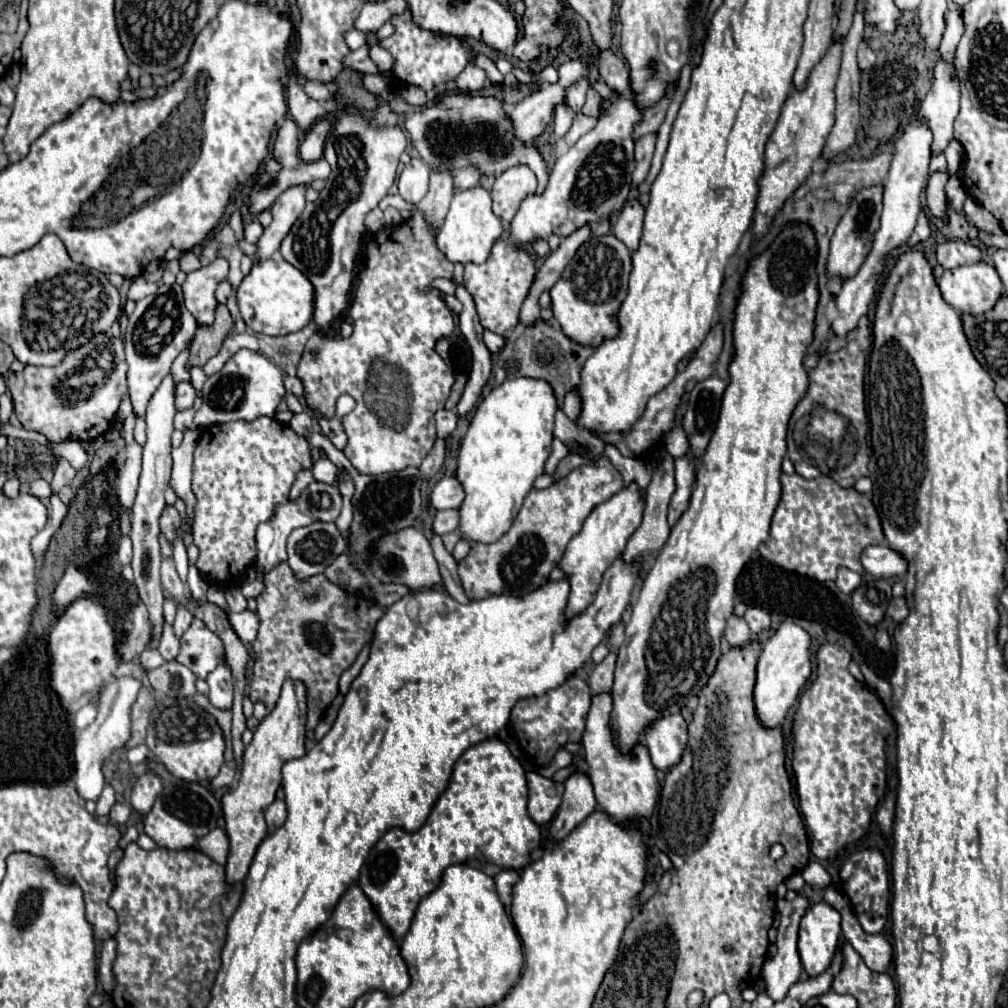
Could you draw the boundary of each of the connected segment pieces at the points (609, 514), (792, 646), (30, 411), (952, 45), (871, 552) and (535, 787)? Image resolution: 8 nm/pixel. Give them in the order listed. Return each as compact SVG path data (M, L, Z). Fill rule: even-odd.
M636 485L624 487L606 503L600 503L584 521L582 531L576 537L572 537L572 541L568 543L566 553L560 561L560 569L568 575L568 583L570 583L566 621L584 613L586 607L594 601L604 571L622 555L628 539L632 537L632 533L638 529L638 523L642 521L642 499L644 497L640 495Z
M784 621L780 629L766 641L756 663L756 685L754 685L754 705L756 717L762 727L778 727L788 709L794 705L800 689L812 673L810 667L810 635L792 621Z
M99 335L99 341L90 341L87 344L70 351L64 361L58 367L36 367L36 365L26 365L22 373L10 373L8 375L8 389L14 399L14 411L20 419L20 423L26 429L42 431L44 435L52 437L70 437L70 439L88 439L100 437L106 433L116 417L116 411L122 403L122 397L128 393L127 370L128 365L125 359L124 342L121 338L107 338L105 335ZM108 348L113 355L114 371L106 375L106 383L94 387L92 399L88 401L76 401L74 405L62 401L58 397L58 385L66 375L72 375L78 365L83 363L93 349L98 350Z
M954 9L954 11L946 13L946 31L944 31L944 37L940 43L940 55L942 55L944 63L948 63L948 65L954 63L952 53L954 53L960 37L962 37L962 15L958 9Z
M886 545L866 547L862 551L860 563L866 573L870 573L872 577L878 577L878 579L906 575L906 561L896 551L890 551L890 547L886 547Z
M528 773L526 781L528 781L528 815L538 827L542 827L552 821L556 809L560 807L564 785L552 783L550 779L538 773Z

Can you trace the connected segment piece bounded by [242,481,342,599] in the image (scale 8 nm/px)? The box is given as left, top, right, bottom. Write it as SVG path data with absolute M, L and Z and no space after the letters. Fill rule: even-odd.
M310 483L300 495L296 501L288 499L280 505L274 507L274 515L260 523L258 529L256 529L256 559L254 559L254 567L258 569L258 575L256 575L256 581L242 587L246 599L250 597L258 597L262 593L262 583L264 583L264 575L274 569L276 565L280 565L282 561L286 561L286 539L288 535L296 529L296 527L304 527L304 525L312 525L316 521L336 521L336 517L340 515L340 509L342 509L342 497L340 497L340 491L332 485L326 485L326 483Z

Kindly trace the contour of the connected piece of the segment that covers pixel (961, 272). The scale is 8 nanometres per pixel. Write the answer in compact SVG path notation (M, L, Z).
M986 261L944 271L938 287L948 305L972 315L990 311L1002 295L1002 281L996 269Z

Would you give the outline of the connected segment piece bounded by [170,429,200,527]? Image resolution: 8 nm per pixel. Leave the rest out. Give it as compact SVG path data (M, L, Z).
M198 429L194 431L184 431L184 441L182 445L173 448L172 456L172 479L170 479L170 487L174 489L174 493L184 501L186 505L186 513L188 515L188 525L190 527L194 523L194 507L196 497L192 493L192 464L194 458L194 450L196 441L200 439Z

